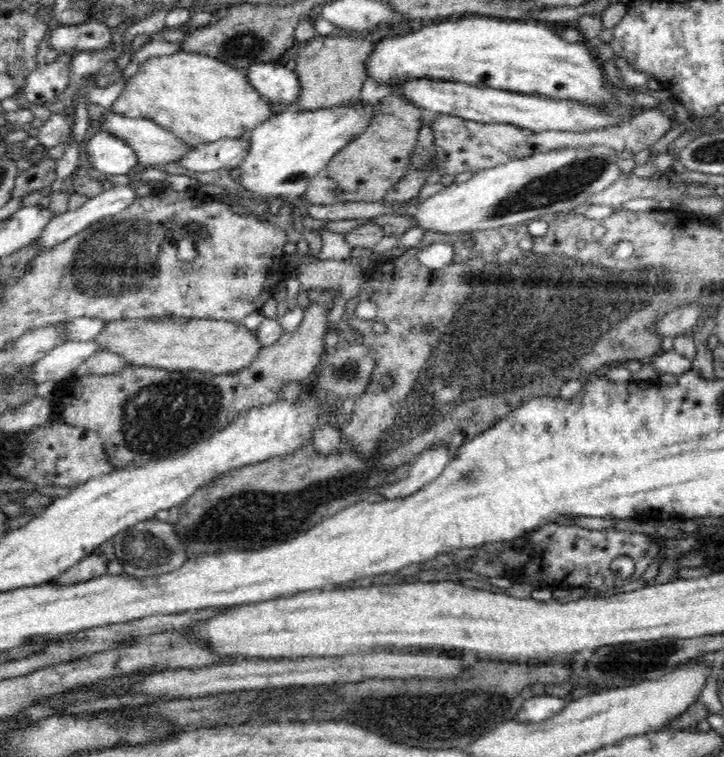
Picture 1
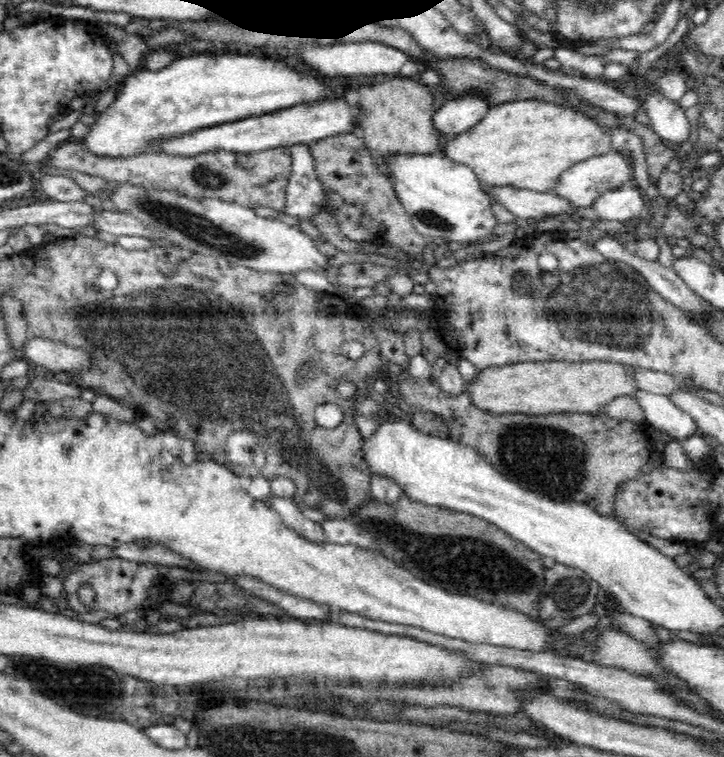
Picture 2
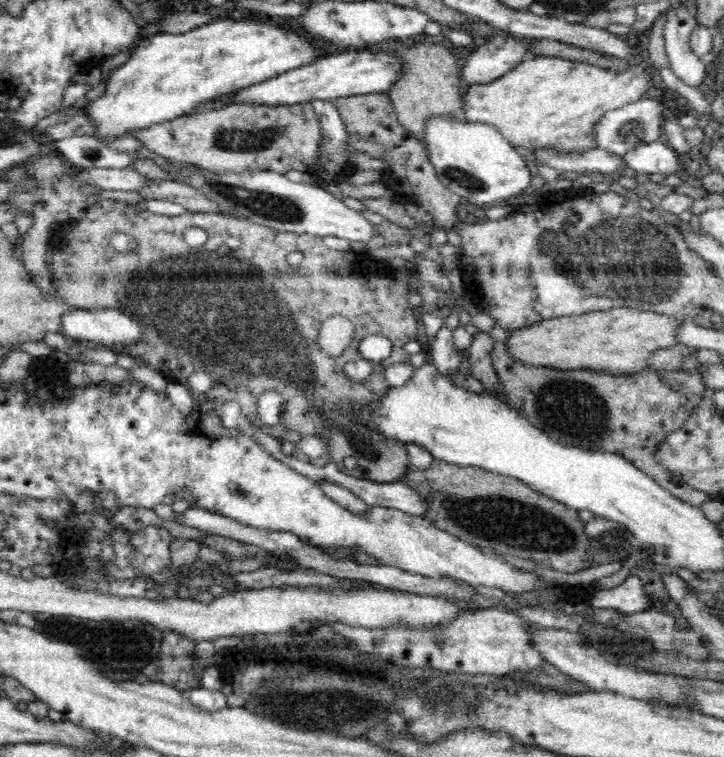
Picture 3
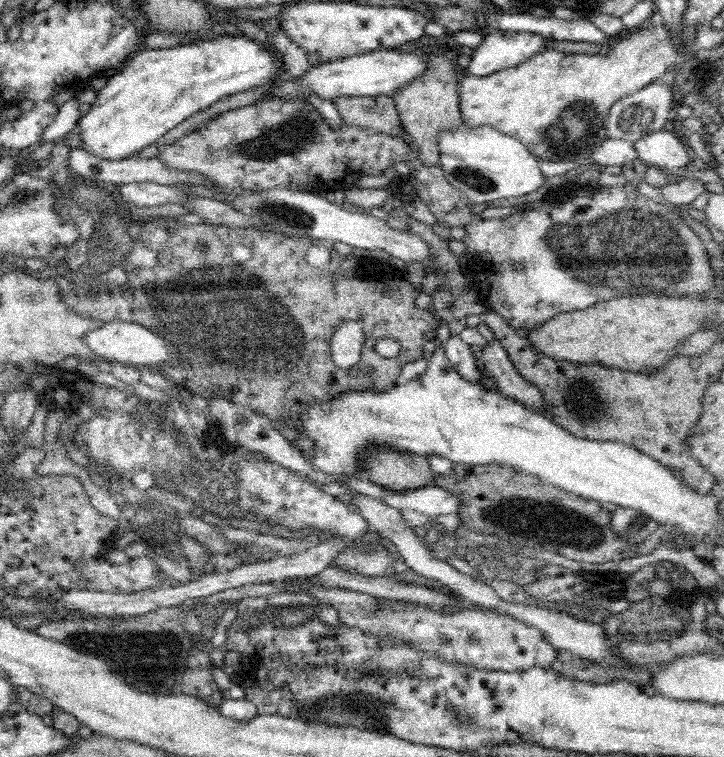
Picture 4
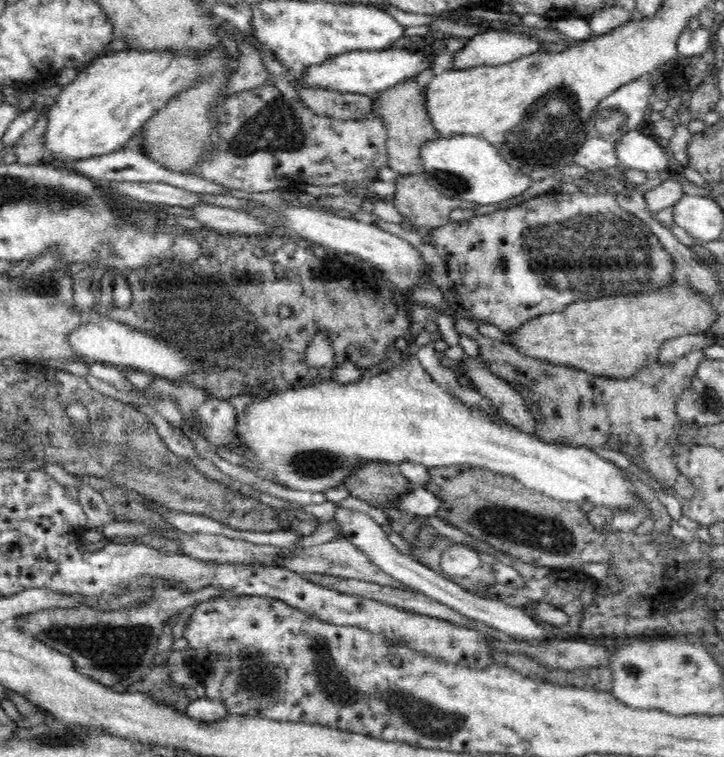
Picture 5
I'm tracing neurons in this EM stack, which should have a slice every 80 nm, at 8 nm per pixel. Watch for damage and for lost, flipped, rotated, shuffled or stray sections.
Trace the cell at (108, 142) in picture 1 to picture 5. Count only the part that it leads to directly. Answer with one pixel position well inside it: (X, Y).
(637, 150)

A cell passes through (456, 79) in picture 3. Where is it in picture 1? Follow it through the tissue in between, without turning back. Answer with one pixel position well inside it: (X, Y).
(330, 70)

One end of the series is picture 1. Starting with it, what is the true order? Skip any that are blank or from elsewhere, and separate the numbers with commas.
1, 2, 3, 4, 5

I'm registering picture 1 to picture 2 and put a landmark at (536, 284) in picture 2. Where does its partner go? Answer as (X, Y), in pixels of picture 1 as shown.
(183, 241)

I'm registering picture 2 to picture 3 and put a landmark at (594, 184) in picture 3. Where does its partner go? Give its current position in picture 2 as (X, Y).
(569, 231)

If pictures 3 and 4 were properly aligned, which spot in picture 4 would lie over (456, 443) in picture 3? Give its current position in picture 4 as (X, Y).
(471, 441)

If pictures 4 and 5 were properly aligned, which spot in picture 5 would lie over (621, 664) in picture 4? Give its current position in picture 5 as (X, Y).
(586, 667)

